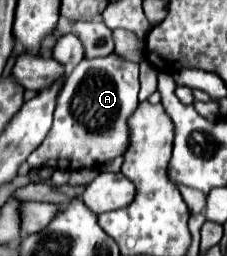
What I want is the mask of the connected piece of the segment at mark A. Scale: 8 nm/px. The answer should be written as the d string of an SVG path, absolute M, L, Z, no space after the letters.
M117 54L105 58L85 58L77 64L63 82L57 94L55 118L47 138L27 158L34 169L53 167L67 170L72 164L101 166L107 160L121 156L127 150L129 130L127 120L137 108L139 94L139 64Z

